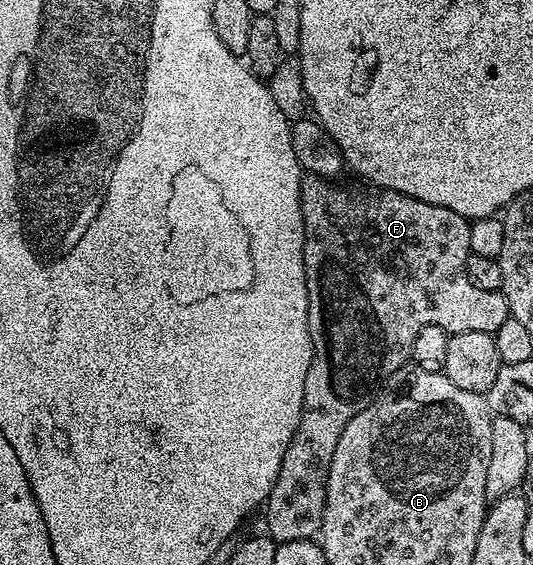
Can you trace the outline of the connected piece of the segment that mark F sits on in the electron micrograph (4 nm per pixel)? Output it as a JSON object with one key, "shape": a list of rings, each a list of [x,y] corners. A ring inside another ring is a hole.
{"shape":[[[305,175],[300,181],[300,205],[304,219],[304,273],[306,274],[306,290],[308,291],[308,333],[312,339],[312,361],[310,370],[304,379],[302,394],[302,414],[298,422],[298,430],[282,458],[282,466],[278,470],[278,478],[270,490],[266,503],[263,505],[264,520],[268,523],[267,535],[277,544],[311,540],[319,533],[324,521],[326,506],[326,482],[330,470],[330,458],[334,458],[334,449],[338,447],[338,438],[342,430],[346,430],[346,422],[354,418],[354,414],[362,411],[371,402],[374,393],[383,385],[388,377],[399,368],[409,363],[414,346],[414,338],[426,326],[442,326],[449,334],[466,330],[482,330],[495,334],[502,322],[510,319],[507,300],[501,291],[482,290],[474,286],[468,276],[468,257],[470,255],[470,221],[462,214],[454,214],[446,206],[434,206],[430,202],[422,202],[418,198],[410,198],[401,192],[387,190],[368,190],[372,192],[351,192],[348,188],[336,184],[335,179],[322,176]]]}

